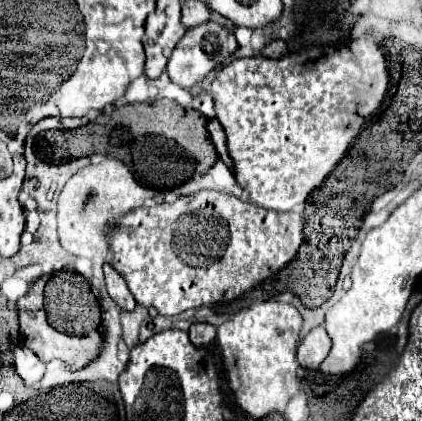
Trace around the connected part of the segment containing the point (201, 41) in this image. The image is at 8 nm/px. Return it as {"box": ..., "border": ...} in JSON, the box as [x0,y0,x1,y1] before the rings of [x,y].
{"box":[167,21,237,87],"border":[[[207,21],[203,25],[197,25],[195,29],[189,29],[185,33],[185,37],[179,41],[179,45],[175,47],[175,53],[171,55],[169,63],[167,63],[167,73],[171,77],[173,83],[177,83],[179,87],[193,87],[197,83],[201,83],[209,71],[217,69],[231,53],[237,51],[237,41],[235,35],[229,33],[225,27]]]}

